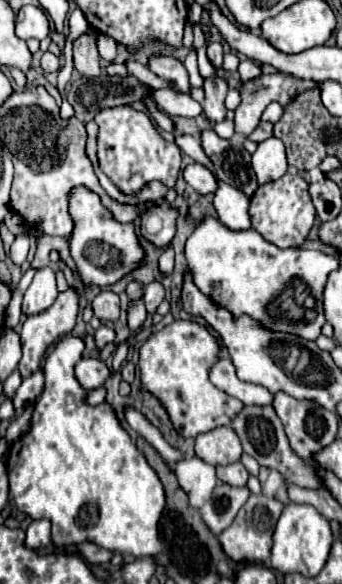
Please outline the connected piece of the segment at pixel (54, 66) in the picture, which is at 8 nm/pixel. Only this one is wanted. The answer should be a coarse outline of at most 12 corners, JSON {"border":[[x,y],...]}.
{"border":[[45,52],[41,68],[45,72],[57,72],[61,60],[55,54]]}

